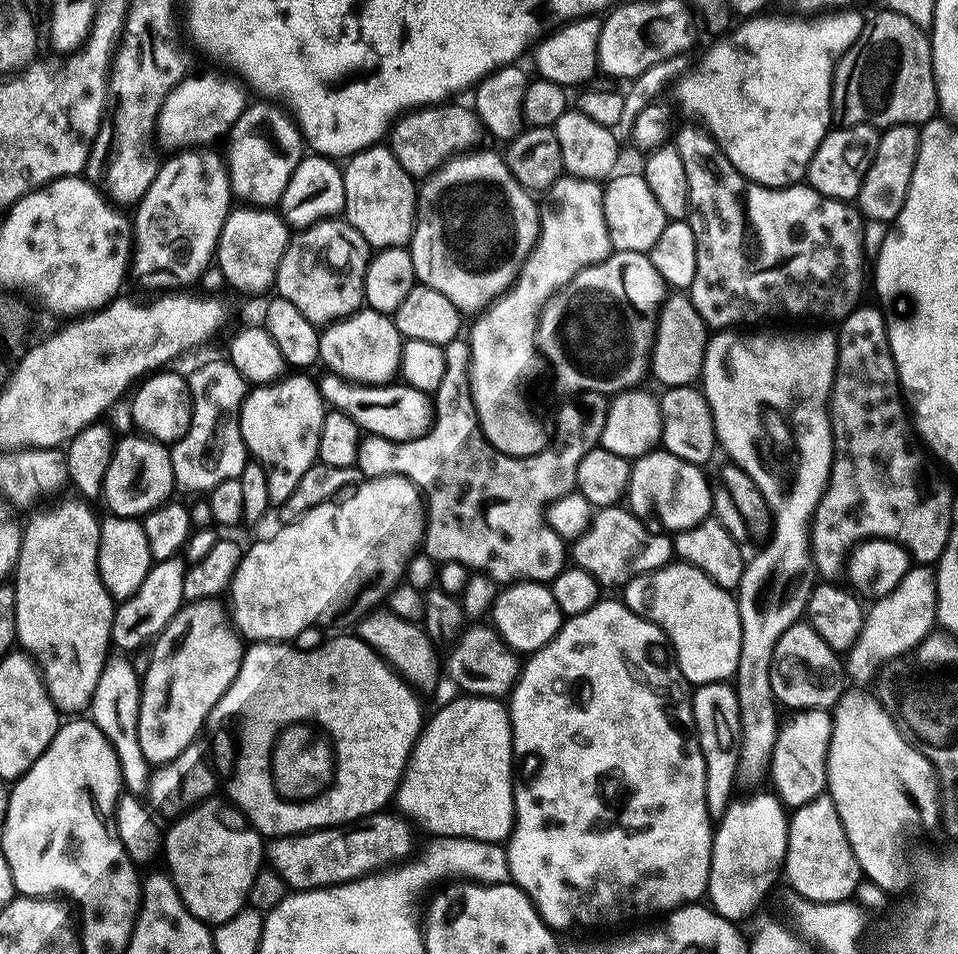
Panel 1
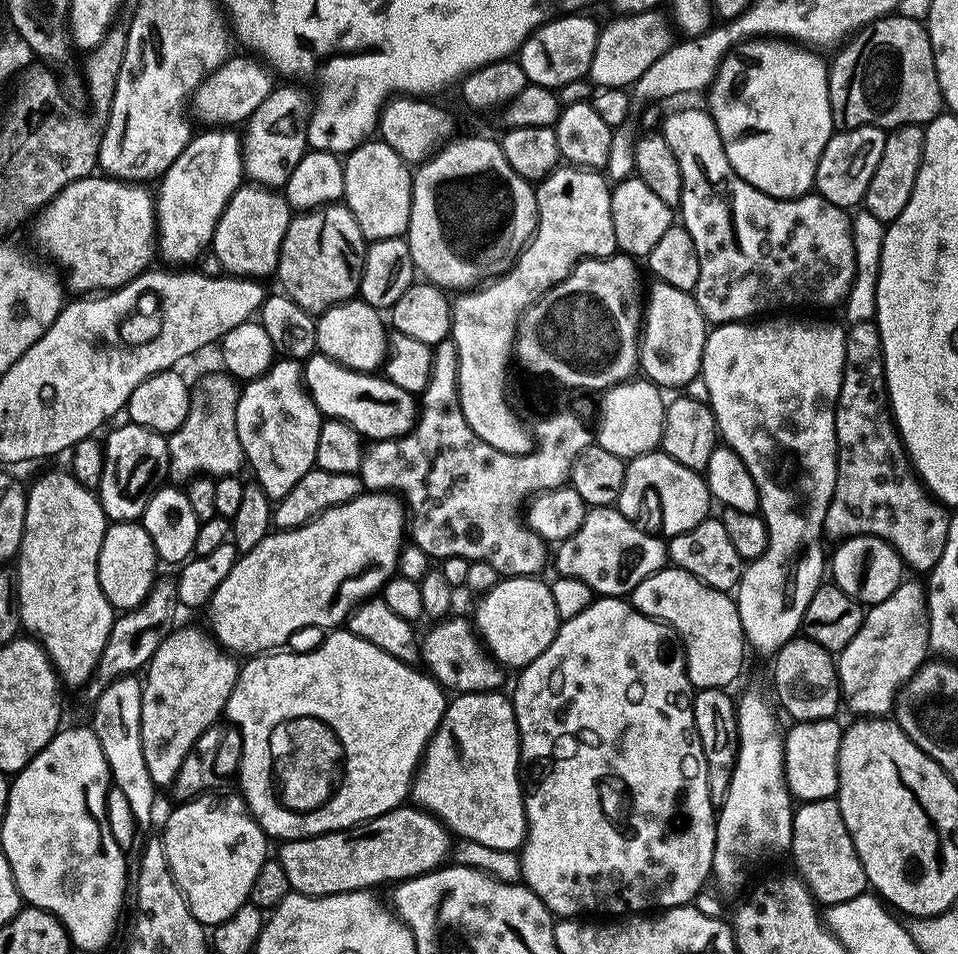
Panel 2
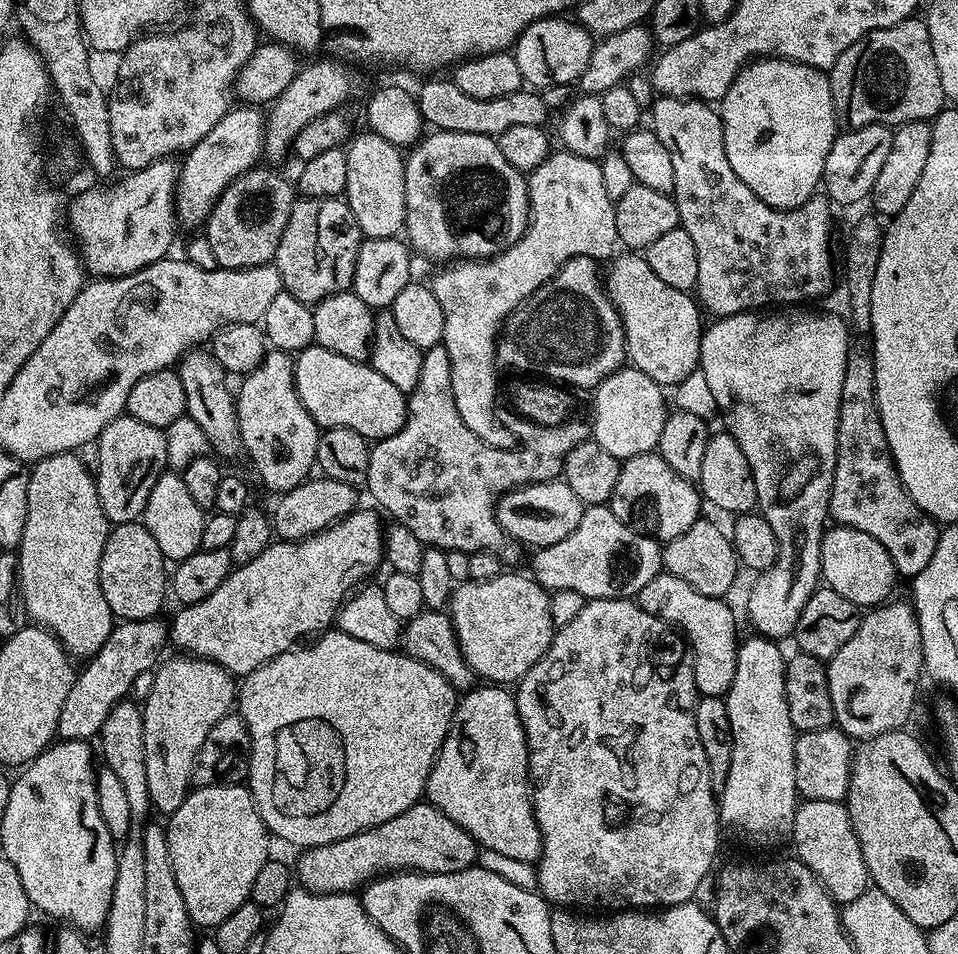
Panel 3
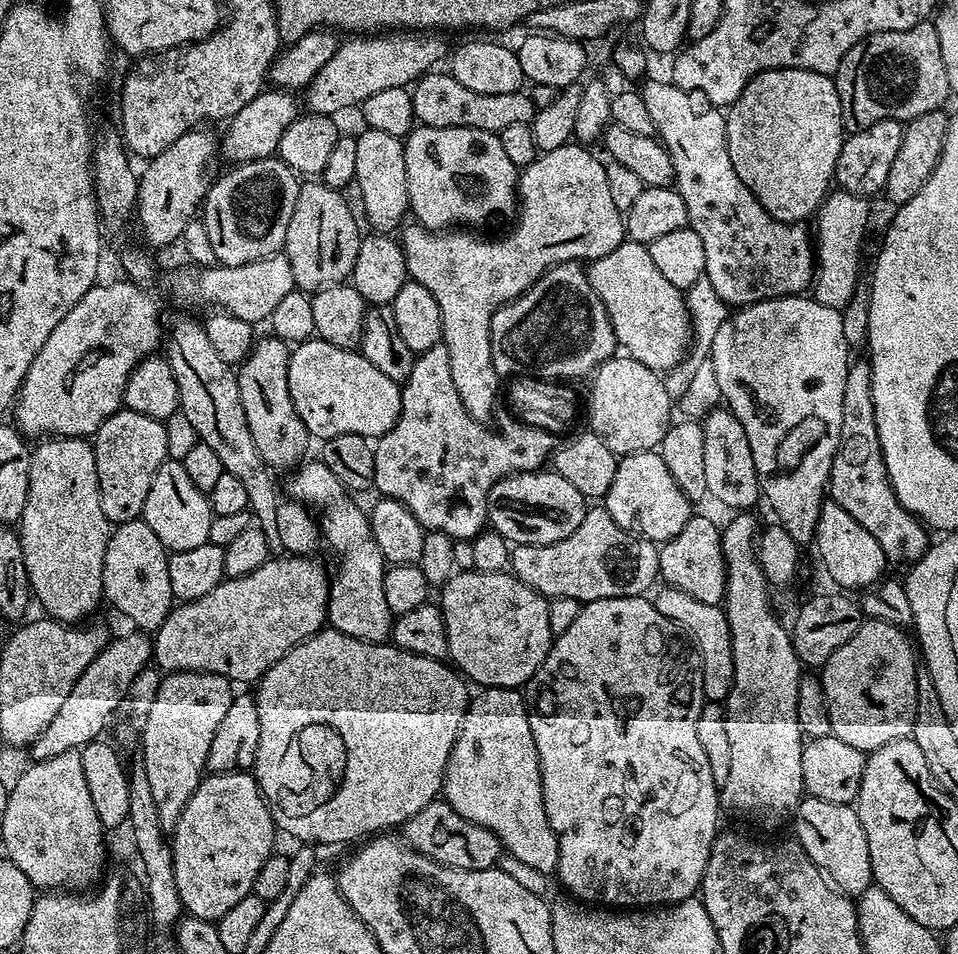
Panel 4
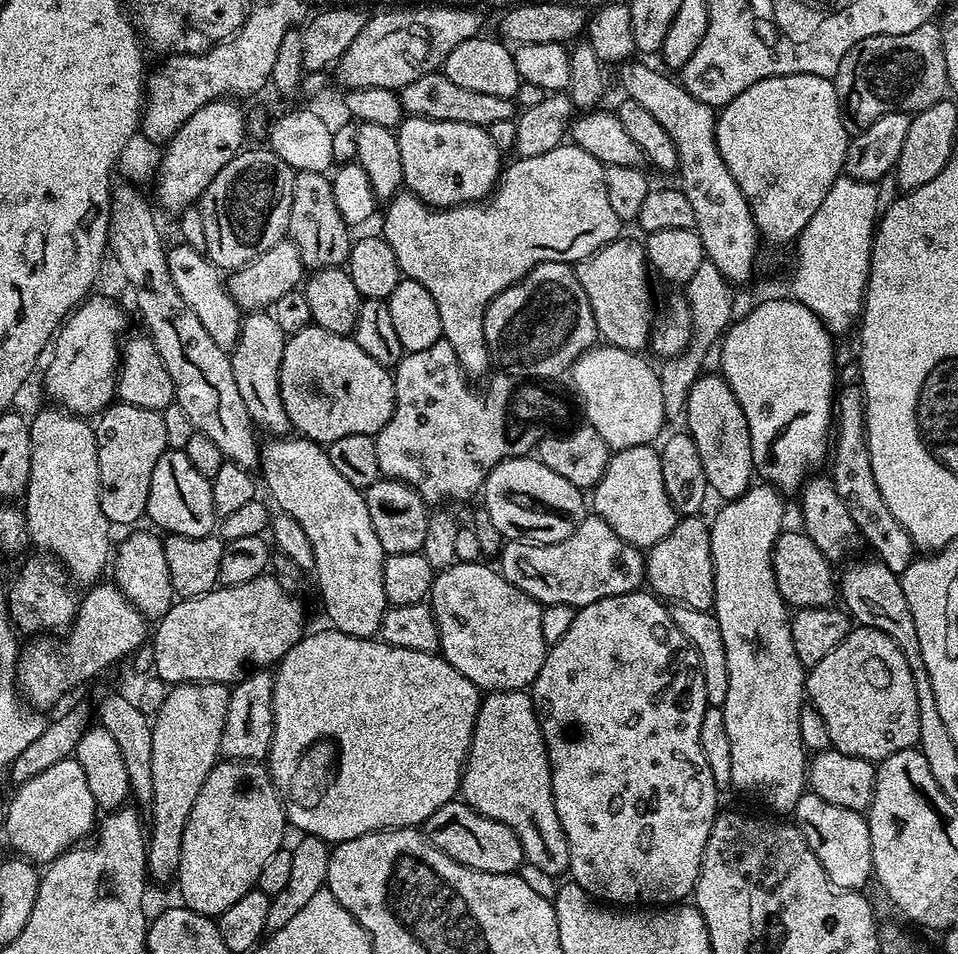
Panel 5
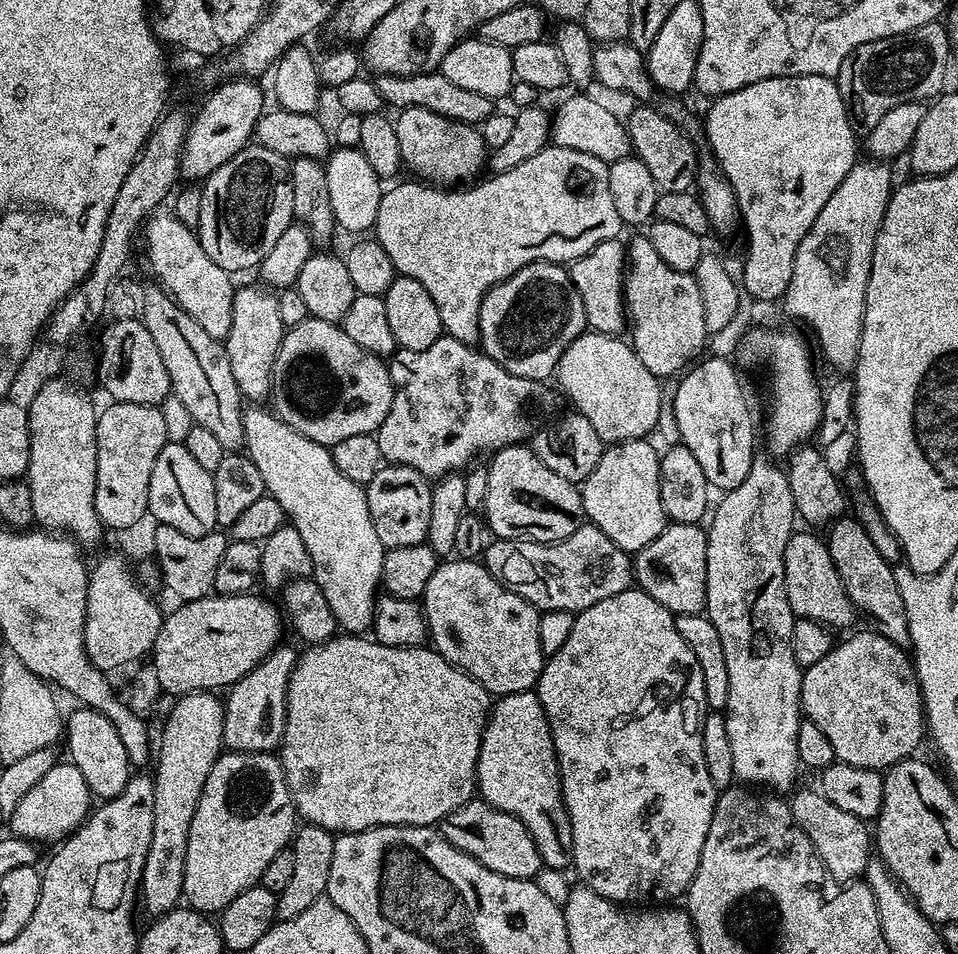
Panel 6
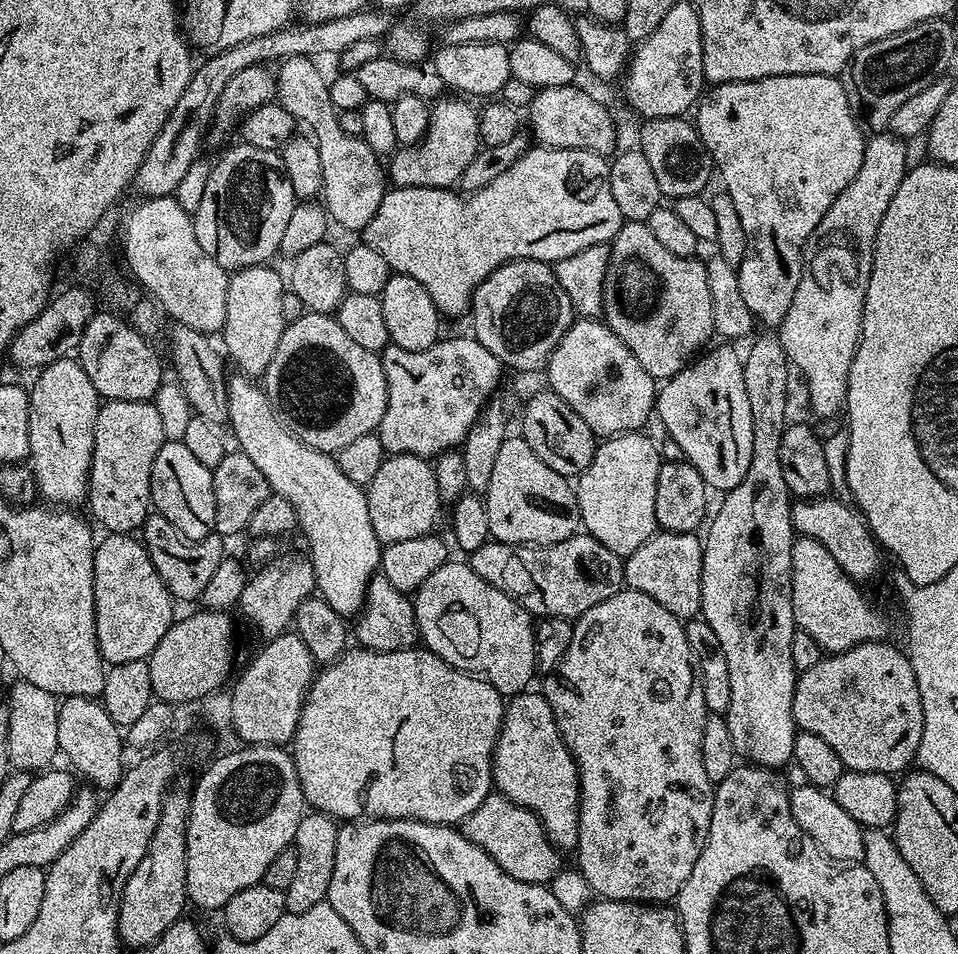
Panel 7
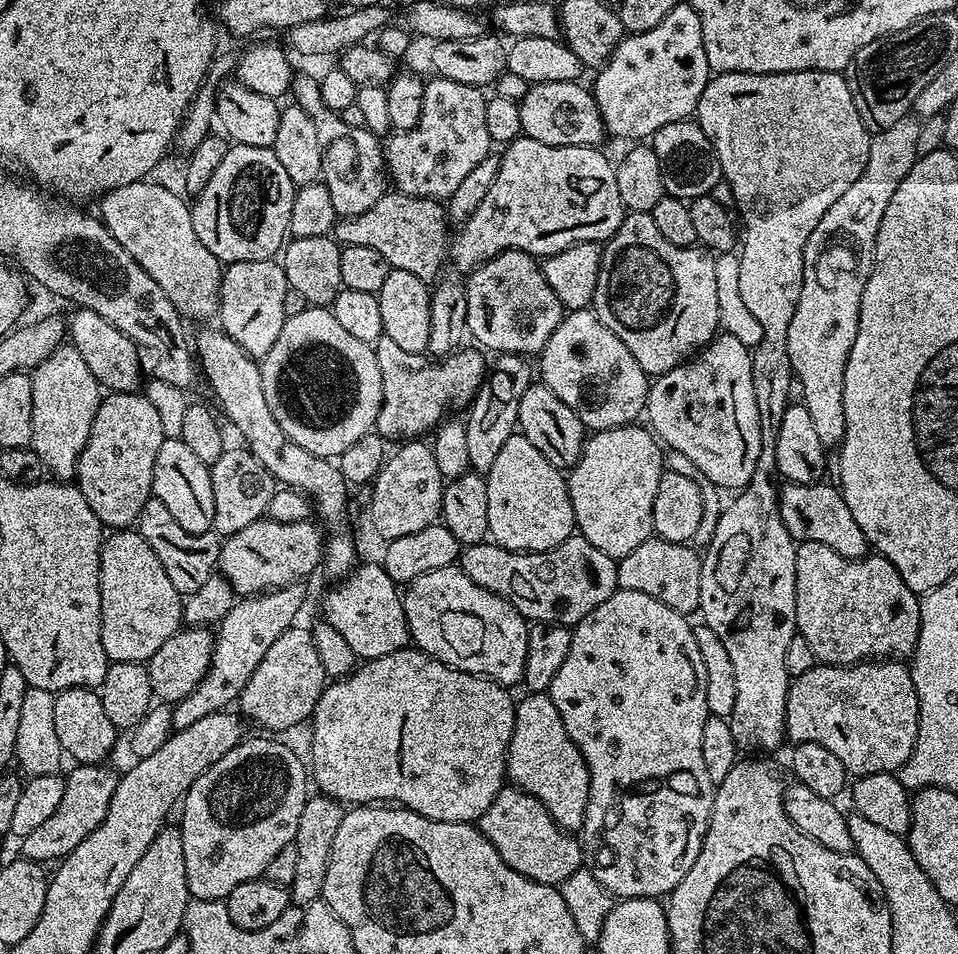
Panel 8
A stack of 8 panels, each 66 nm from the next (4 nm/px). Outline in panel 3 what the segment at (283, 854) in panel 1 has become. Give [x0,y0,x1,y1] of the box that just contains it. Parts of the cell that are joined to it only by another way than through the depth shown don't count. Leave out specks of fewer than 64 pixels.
[294,802,478,896]

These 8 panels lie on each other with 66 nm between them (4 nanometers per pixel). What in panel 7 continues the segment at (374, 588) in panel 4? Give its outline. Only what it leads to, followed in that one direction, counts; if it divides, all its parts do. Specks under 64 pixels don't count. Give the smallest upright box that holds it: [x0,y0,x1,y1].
[227,375,382,617]

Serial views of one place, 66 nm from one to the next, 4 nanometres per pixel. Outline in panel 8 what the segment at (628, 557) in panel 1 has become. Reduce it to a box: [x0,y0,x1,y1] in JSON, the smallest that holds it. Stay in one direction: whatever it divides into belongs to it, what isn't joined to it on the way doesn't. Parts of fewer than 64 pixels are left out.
[458,534,618,626]

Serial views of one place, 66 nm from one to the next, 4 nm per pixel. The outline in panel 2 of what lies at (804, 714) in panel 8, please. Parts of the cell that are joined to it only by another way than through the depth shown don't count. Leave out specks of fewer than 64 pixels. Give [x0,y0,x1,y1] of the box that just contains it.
[836,578,929,718]

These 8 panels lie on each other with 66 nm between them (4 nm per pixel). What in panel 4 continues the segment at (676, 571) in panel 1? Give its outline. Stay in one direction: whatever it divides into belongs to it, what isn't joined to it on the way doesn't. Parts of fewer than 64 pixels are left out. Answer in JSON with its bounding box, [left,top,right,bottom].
[654,586,734,701]

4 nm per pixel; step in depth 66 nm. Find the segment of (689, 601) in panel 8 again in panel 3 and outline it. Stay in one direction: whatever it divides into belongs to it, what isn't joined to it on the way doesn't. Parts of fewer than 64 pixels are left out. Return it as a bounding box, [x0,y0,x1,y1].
[662,518,736,598]

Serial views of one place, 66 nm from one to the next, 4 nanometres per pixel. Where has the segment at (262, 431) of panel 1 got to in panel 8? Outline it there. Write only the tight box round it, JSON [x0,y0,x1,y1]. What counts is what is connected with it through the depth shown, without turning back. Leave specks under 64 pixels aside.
[219,259,288,358]

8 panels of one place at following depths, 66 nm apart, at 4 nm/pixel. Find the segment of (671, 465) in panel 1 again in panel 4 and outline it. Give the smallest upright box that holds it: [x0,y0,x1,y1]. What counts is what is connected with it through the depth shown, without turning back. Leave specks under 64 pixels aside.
[602,450,694,542]

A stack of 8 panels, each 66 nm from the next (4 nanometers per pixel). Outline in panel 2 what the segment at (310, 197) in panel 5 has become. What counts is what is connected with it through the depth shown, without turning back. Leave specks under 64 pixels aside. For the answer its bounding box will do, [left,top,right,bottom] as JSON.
[275,203,365,314]

